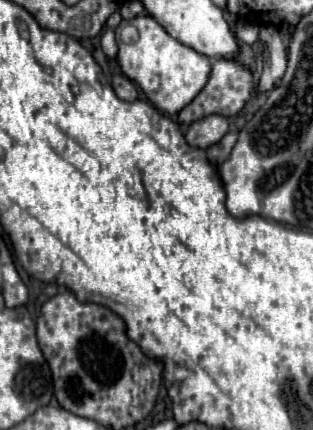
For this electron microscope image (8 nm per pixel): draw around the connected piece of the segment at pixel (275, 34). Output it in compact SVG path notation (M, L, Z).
M262 26L260 40L264 42L264 72L260 78L260 90L272 90L278 78L286 72L286 48L282 40L282 32L276 26Z

